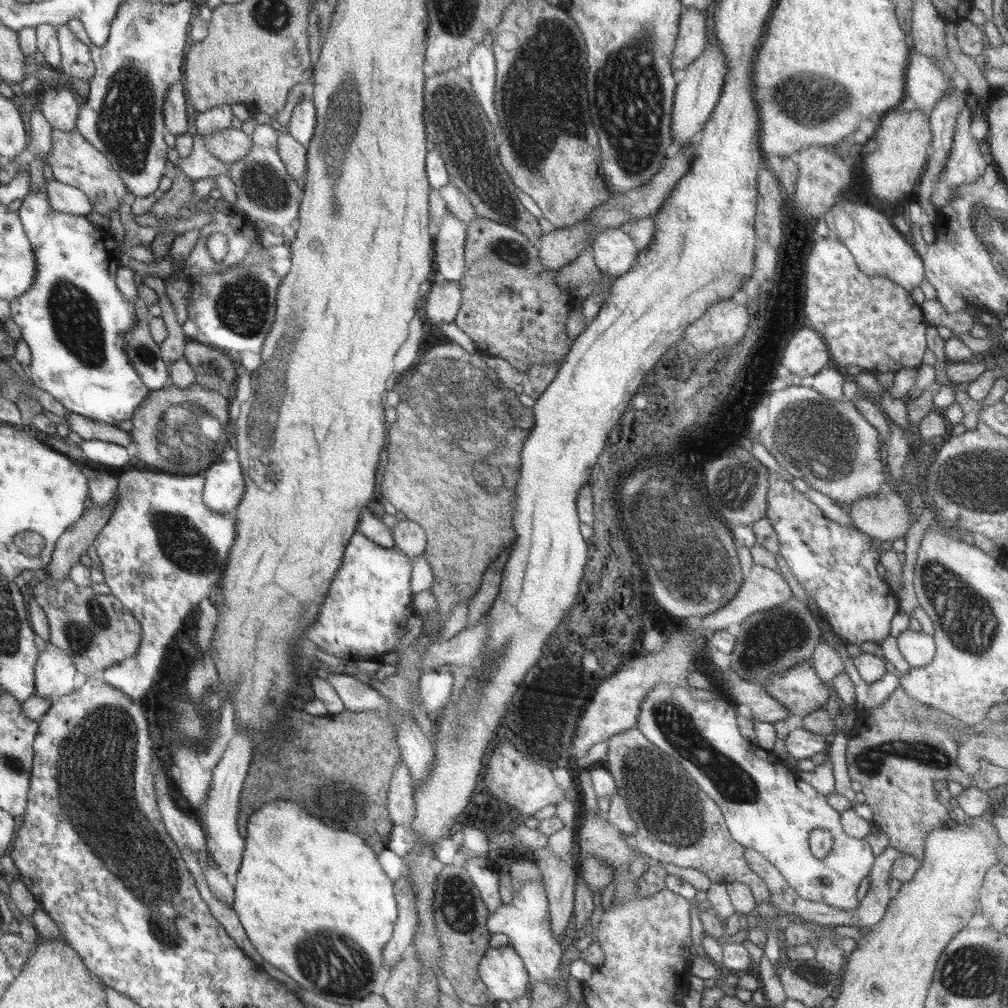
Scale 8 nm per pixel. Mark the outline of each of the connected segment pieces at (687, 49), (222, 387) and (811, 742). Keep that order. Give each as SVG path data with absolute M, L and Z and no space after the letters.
M684 7L672 67L676 70L686 68L699 58L705 48L706 11Z
M195 339L188 341L183 359L194 370L198 385L232 397L232 386L238 377L237 364L230 356L200 339Z
M796 728L785 738L786 748L790 758L802 760L811 758L814 754L825 753L830 746L831 737L809 730Z

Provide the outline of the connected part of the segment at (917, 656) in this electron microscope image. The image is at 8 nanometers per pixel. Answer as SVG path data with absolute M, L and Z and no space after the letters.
M908 628L896 638L898 648L910 666L924 668L933 661L937 646L932 635Z

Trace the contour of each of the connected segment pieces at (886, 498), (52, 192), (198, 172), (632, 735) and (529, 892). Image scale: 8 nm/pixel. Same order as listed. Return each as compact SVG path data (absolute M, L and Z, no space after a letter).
M894 490L857 500L848 510L856 528L876 541L893 542L904 538L911 523L906 496Z
M56 179L45 183L45 191L48 192L52 207L58 212L85 216L93 211L92 203L84 192Z
M198 133L193 136L193 149L190 156L180 158L176 164L176 169L182 169L183 173L194 181L224 175L229 167L208 150L205 140Z
M637 728L615 734L606 742L608 760L601 764L614 776L618 794L626 801L626 808L638 825L634 842L640 852L659 864L700 870L713 883L742 882L750 887L757 903L769 902L774 907L763 878L744 859L745 848L727 830L723 810L696 786L676 760L652 744Z
M527 880L519 888L514 888L516 894L510 905L503 904L487 917L487 930L490 934L508 936L509 944L523 959L530 973L531 982L559 982L560 956L562 946L554 940L553 922L550 915L549 899L545 885L541 880Z

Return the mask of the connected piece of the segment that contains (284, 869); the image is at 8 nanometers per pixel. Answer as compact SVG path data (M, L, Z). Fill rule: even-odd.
M274 800L272 804L264 804L260 808L260 812L254 812L248 819L245 835L246 851L243 853L242 863L236 873L236 885L233 886L235 899L232 907L246 931L247 937L260 956L278 970L286 972L290 978L296 980L298 985L320 994L327 1000L338 1002L338 1004L350 1006L354 1000L362 1000L370 992L381 995L388 975L386 966L382 966L382 948L392 938L392 930L395 930L392 928L392 922L396 922L396 918L399 918L399 906L396 906L398 898L394 898L395 890L392 890L392 879L380 866L378 856L372 852L372 848L358 834L352 834L351 830L348 832L348 830L340 830L332 824L326 824L326 822L310 816L300 804L290 802L290 800Z

